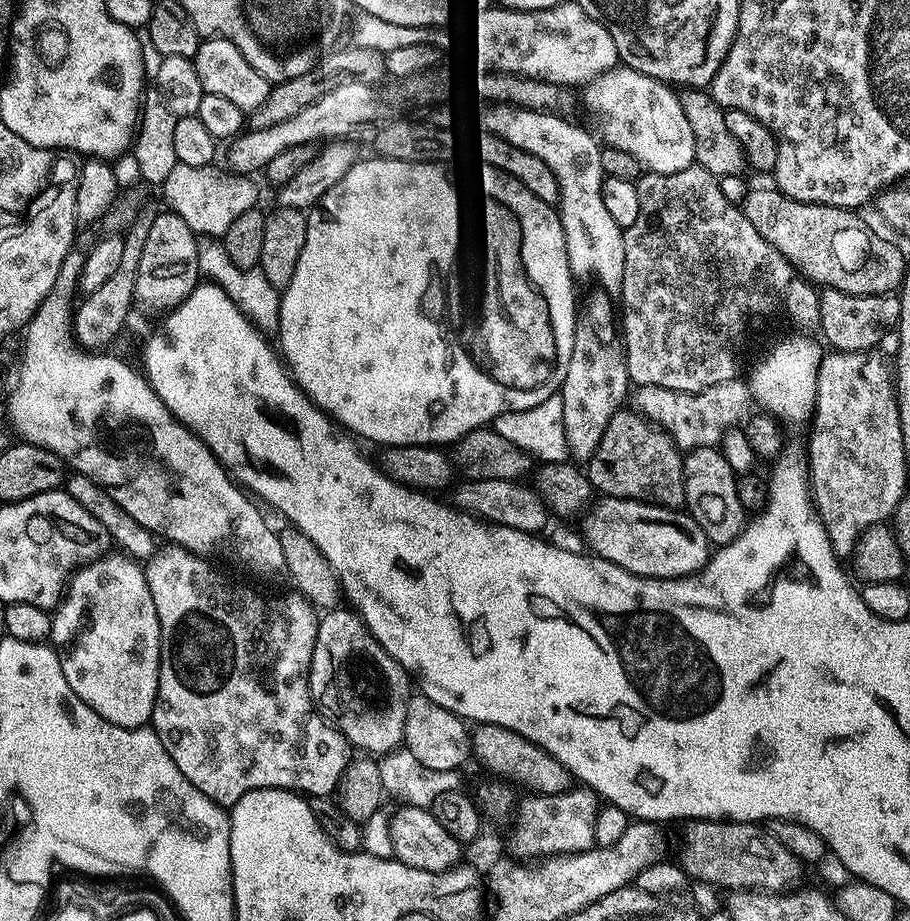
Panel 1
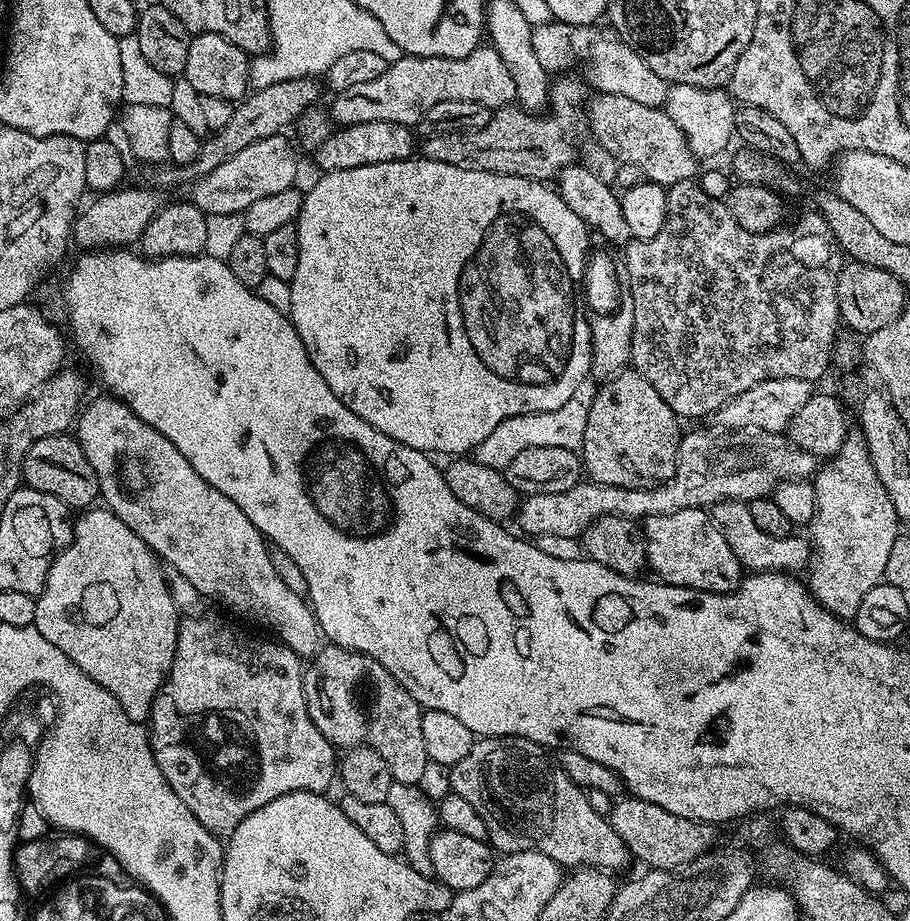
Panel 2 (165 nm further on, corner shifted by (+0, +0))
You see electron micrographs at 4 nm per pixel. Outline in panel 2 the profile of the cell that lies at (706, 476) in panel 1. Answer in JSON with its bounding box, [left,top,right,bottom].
[710,500,810,574]

